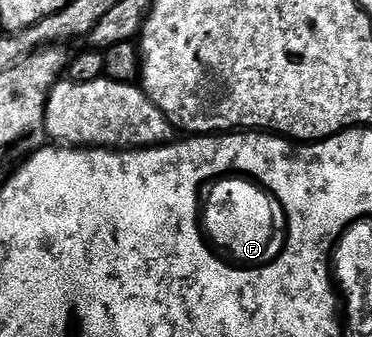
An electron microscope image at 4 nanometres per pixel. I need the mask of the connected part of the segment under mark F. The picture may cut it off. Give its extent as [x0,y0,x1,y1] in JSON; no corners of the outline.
[195,181,291,271]

